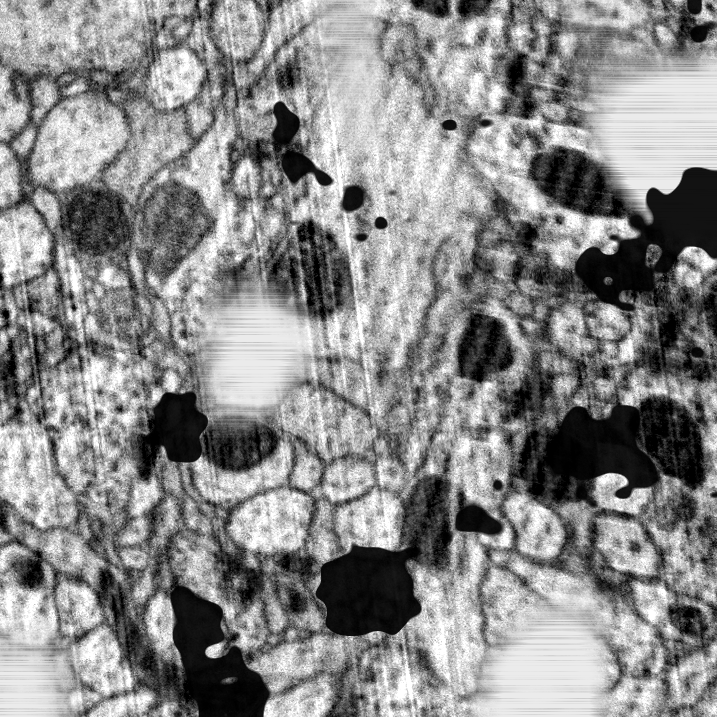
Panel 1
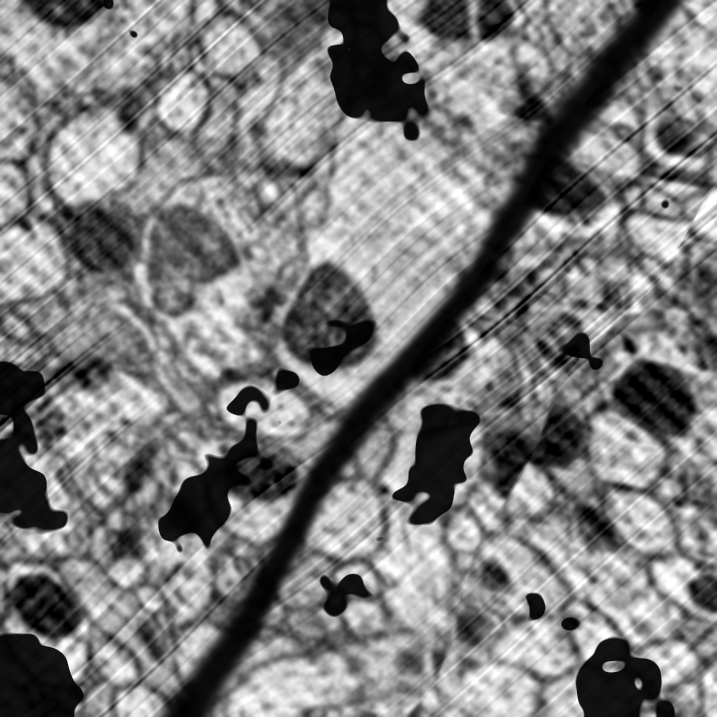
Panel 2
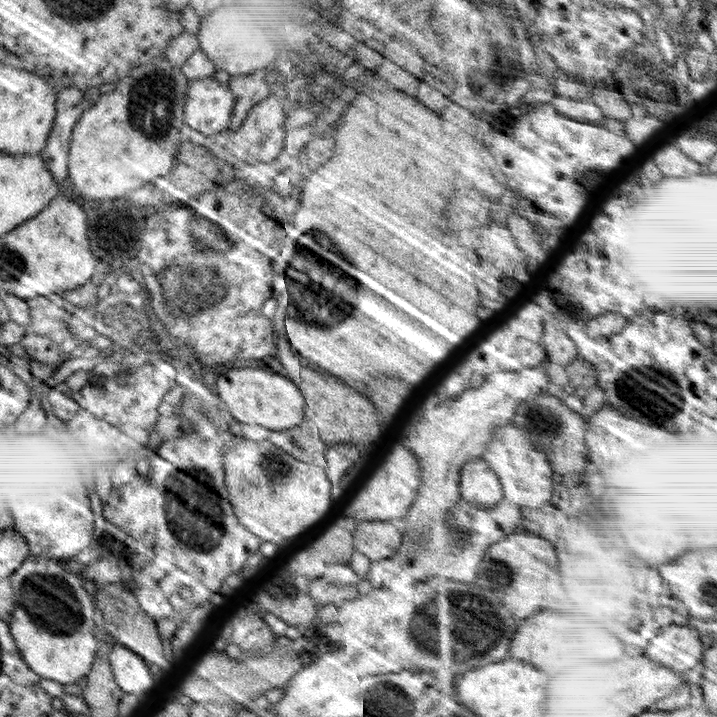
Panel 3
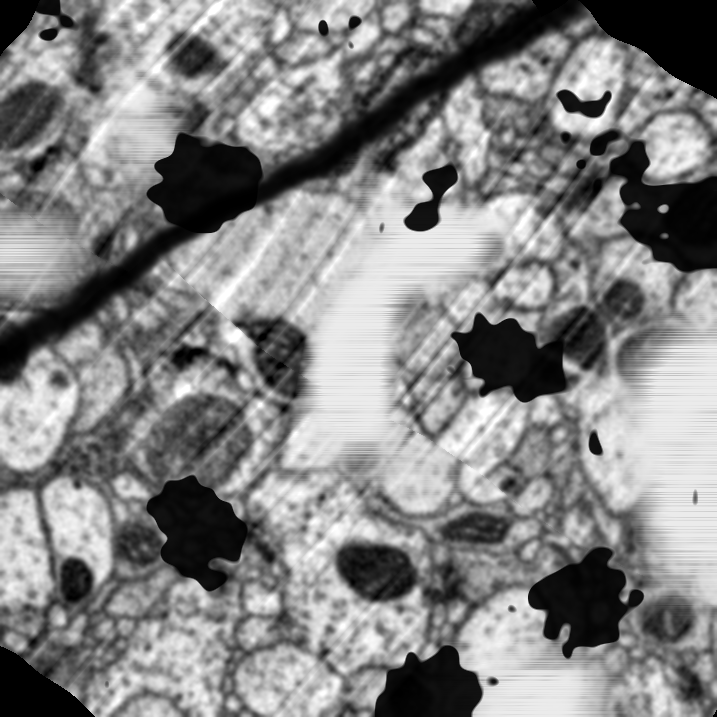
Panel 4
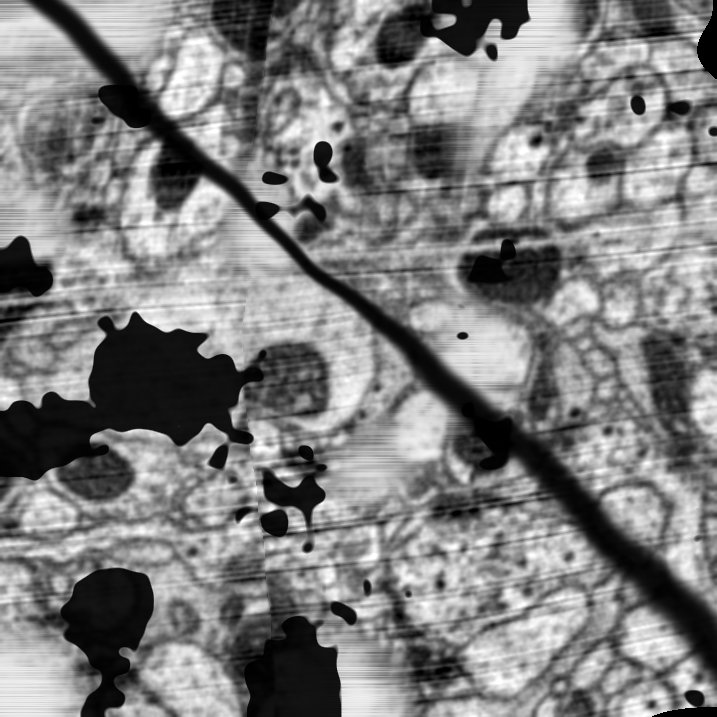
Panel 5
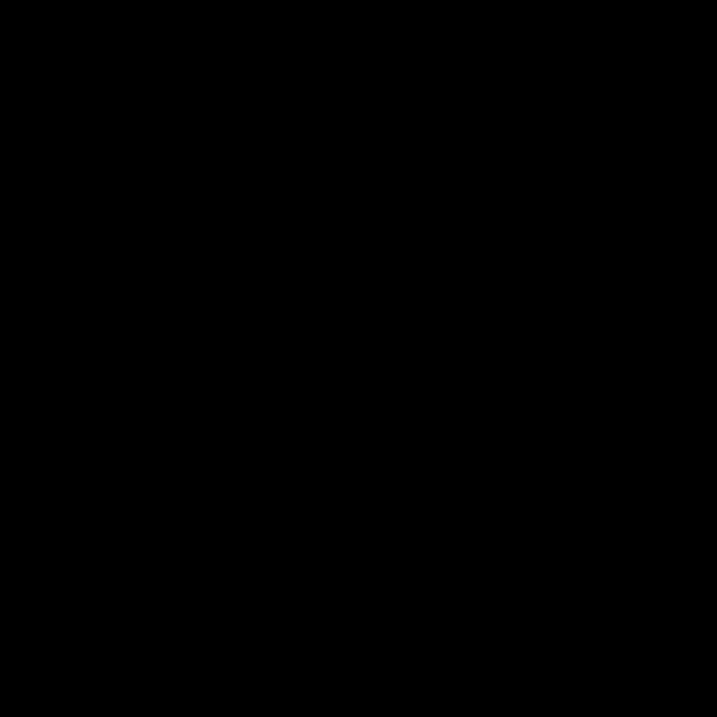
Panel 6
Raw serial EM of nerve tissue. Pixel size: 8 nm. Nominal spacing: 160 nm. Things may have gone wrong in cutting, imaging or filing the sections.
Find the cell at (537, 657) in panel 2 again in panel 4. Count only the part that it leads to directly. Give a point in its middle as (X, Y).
(705, 296)

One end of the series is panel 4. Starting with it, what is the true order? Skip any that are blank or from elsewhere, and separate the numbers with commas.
4, 3, 2, 1, 5

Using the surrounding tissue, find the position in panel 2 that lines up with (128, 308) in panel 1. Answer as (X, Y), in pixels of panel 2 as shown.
(128, 333)

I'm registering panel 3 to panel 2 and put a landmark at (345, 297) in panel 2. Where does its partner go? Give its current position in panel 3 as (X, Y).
(333, 250)

